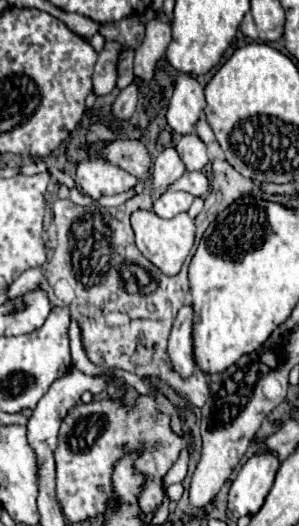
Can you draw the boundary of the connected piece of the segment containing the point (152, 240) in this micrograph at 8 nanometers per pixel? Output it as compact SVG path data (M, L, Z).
M138 210L132 214L132 228L136 232L136 246L156 268L160 268L166 276L176 276L194 246L194 220L188 214L180 214L172 220L164 220L154 212Z

